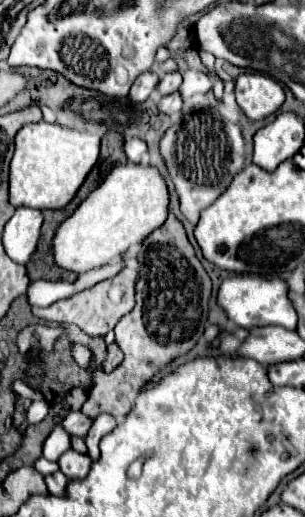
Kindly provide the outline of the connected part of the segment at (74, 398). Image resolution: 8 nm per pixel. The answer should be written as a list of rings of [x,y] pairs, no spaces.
[[[76,388],[76,390],[69,392],[66,399],[68,403],[68,410],[80,410],[87,397],[88,391],[80,390],[80,388]]]

